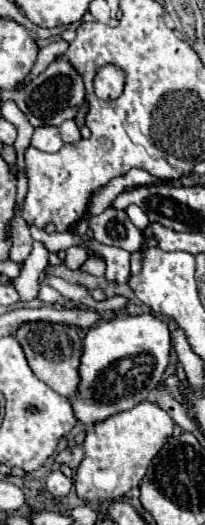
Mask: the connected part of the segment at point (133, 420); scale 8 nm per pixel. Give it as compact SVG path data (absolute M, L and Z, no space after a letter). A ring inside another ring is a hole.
M149 401L137 403L131 411L121 411L119 415L111 415L111 419L105 419L103 423L95 423L93 429L87 431L83 443L85 457L75 475L75 489L79 499L109 501L137 487L145 477L149 461L173 435L173 427L175 427L173 419L159 405Z

